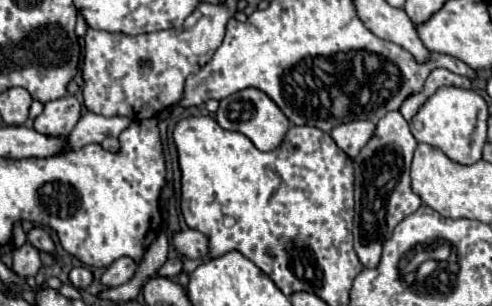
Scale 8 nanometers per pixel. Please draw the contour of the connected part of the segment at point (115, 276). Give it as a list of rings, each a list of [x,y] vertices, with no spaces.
[[[121,257],[121,259],[117,259],[117,261],[101,275],[101,283],[103,283],[105,287],[119,287],[119,285],[127,283],[127,281],[133,277],[135,269],[137,269],[137,265],[135,265],[133,259]]]

